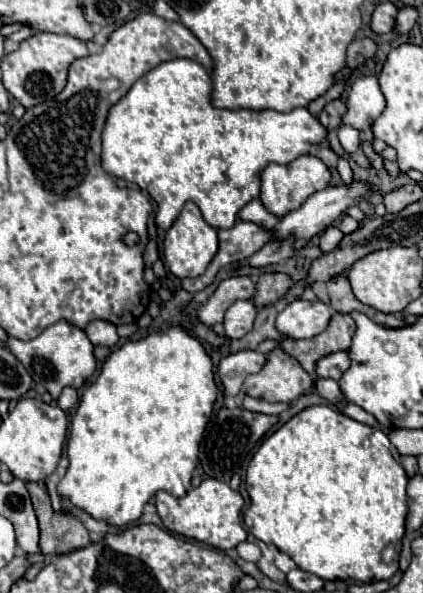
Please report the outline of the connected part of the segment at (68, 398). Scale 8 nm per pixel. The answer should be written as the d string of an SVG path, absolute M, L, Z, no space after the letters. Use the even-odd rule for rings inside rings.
M65 387L61 393L61 397L57 400L57 405L64 411L73 407L76 404L76 401L78 402L78 394L76 394L76 392L77 390L74 388Z

